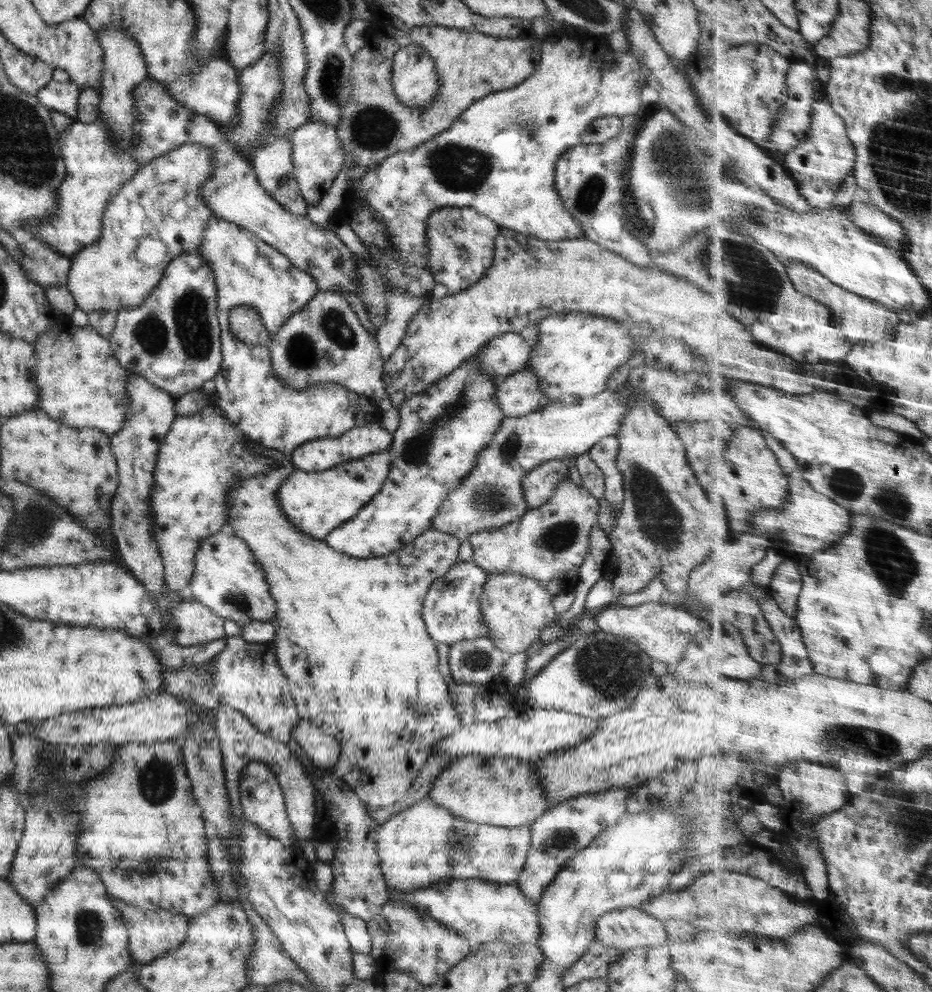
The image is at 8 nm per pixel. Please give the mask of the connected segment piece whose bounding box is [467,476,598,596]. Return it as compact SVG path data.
M567 476L556 484L547 501L525 511L518 521L471 534L467 540L472 549L471 562L487 574L513 573L532 578L551 596L574 590L597 511L596 500Z

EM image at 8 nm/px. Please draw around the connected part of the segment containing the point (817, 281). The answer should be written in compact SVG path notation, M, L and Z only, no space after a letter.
M793 263L788 266L789 278L793 281L795 288L807 296L813 297L823 305L827 305L834 316L843 322L843 326L847 326L847 330L843 330L851 342L863 343L883 343L884 340L892 338L897 334L899 326L902 323L897 316L897 312L887 308L884 304L875 302L864 296L859 296L849 289L843 288L841 285L835 284L829 277L823 276L815 268L811 268L805 263Z

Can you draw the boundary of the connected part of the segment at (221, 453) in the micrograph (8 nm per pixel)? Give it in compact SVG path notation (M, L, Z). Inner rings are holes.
M215 400L204 410L187 416L176 416L160 440L152 472L154 484L150 494L151 536L157 544L162 561L163 576L171 592L182 594L193 574L193 556L197 547L211 534L226 528L226 500L232 484L238 478L268 472L276 466L276 460L265 455L256 455L244 442L246 436L226 417Z

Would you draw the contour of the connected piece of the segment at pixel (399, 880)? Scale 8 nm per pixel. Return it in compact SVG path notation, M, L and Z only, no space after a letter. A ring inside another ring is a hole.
M425 798L377 826L375 848L380 873L389 890L407 893L451 878L514 884L523 868L529 839L528 825L505 828L465 822Z

